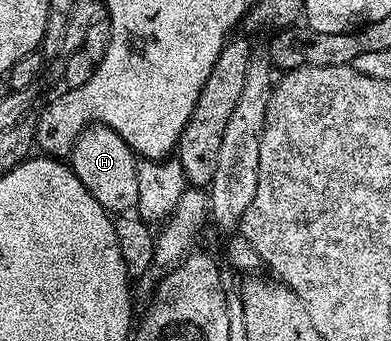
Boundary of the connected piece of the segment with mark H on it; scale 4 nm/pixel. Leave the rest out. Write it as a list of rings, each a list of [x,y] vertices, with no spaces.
[[[92,124],[76,138],[68,157],[76,178],[84,182],[88,194],[100,202],[111,214],[126,214],[137,209],[137,168],[139,157],[130,149],[128,142],[102,124]]]

